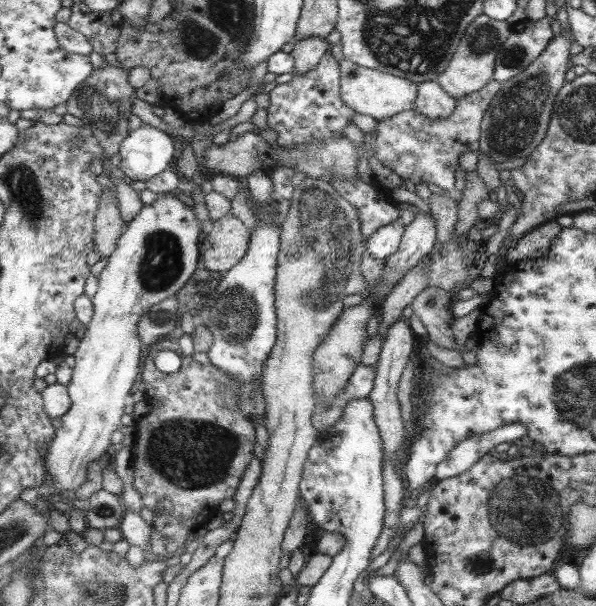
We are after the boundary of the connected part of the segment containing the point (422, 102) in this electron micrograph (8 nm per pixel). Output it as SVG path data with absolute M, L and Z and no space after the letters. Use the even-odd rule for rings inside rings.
M423 81L417 84L413 109L418 113L424 114L432 121L438 121L451 115L455 108L455 100L437 82Z

